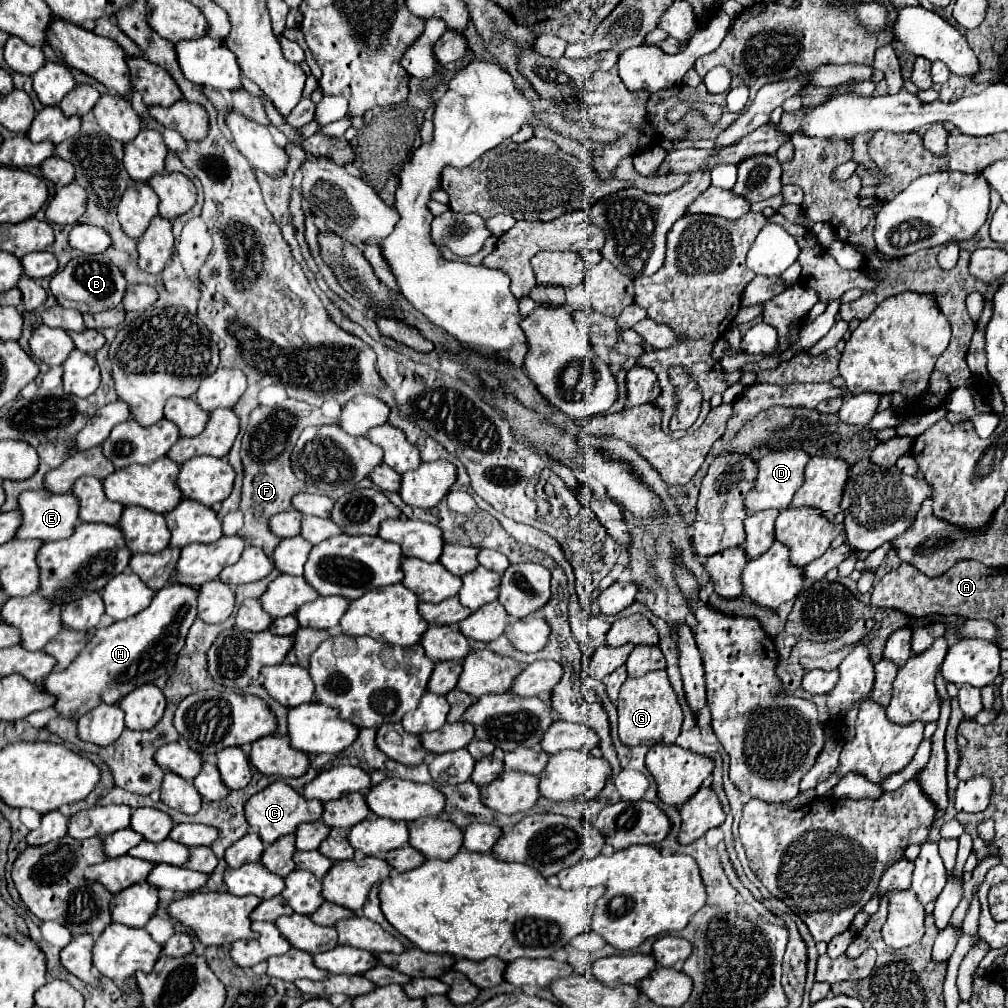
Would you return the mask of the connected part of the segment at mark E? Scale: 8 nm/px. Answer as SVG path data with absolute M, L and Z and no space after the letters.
M42 488L42 490L32 490L32 492L22 492L18 502L22 510L22 526L16 538L38 538L44 542L52 542L52 540L62 540L62 538L72 536L72 530L76 528L78 512L80 512L80 502L72 492L48 494L48 490Z

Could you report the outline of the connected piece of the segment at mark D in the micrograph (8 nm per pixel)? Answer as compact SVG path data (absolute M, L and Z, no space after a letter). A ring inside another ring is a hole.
M782 450L782 452L770 452L764 458L758 460L758 478L752 492L746 496L746 508L748 512L760 512L768 508L788 508L796 490L804 484L804 466L808 464L808 454L804 450Z

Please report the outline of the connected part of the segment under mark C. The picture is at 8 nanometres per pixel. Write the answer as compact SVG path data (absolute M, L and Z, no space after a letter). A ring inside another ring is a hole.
M276 780L270 786L266 786L260 794L254 794L246 802L244 812L246 812L248 824L258 830L262 842L264 844L272 844L280 836L294 832L298 828L298 824L320 820L320 814L324 812L324 804L322 802L316 802L316 800L304 800L304 796L298 794L294 788L290 788L282 780Z

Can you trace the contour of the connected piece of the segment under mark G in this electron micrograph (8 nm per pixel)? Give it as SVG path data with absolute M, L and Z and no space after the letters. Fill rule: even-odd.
M652 670L640 678L626 678L618 696L618 734L628 746L638 744L674 744L682 728L682 706L668 682L666 670Z

